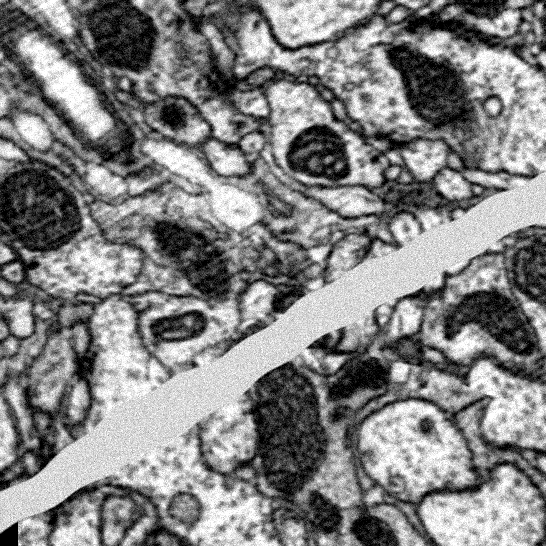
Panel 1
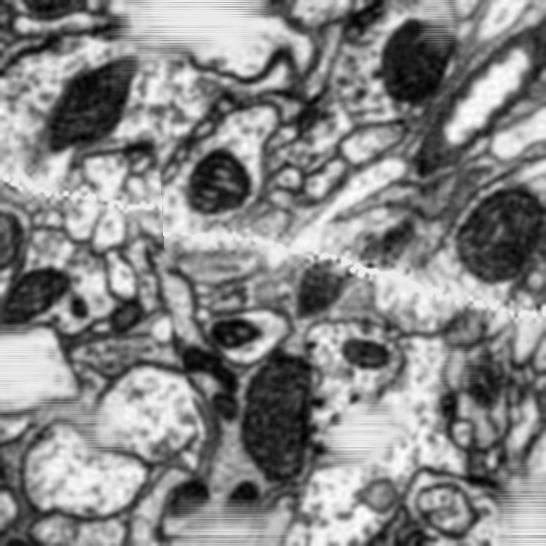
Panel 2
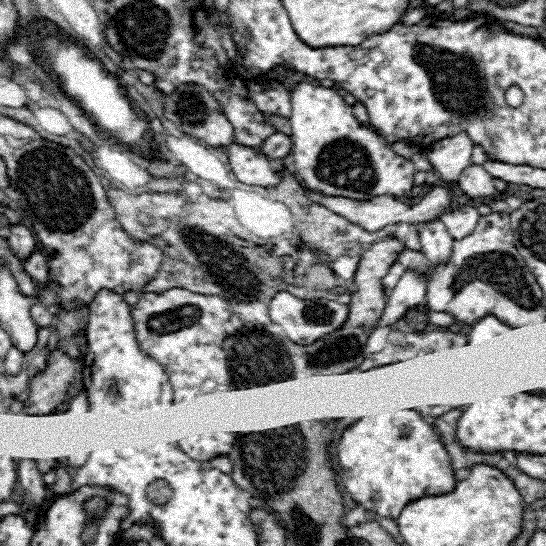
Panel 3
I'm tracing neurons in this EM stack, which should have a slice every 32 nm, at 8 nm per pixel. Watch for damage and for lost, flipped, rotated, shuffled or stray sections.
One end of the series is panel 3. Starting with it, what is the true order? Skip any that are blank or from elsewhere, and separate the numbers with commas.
3, 1, 2

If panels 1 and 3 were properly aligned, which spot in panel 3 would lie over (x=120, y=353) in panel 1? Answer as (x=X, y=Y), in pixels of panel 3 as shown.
(x=118, y=355)

